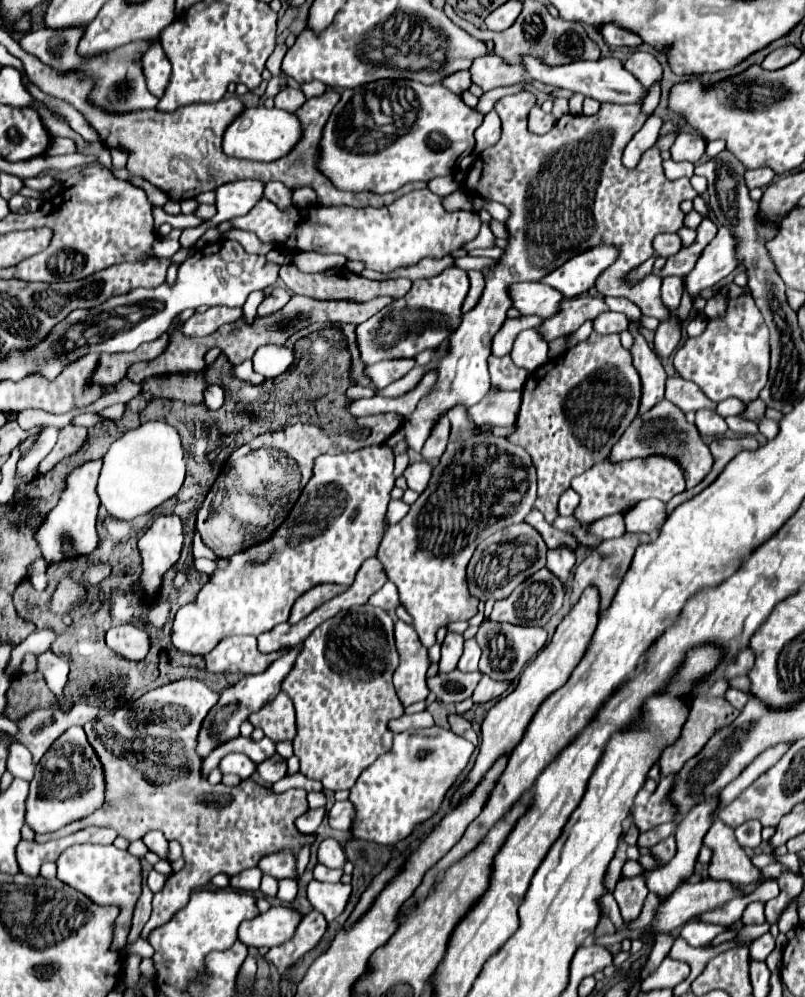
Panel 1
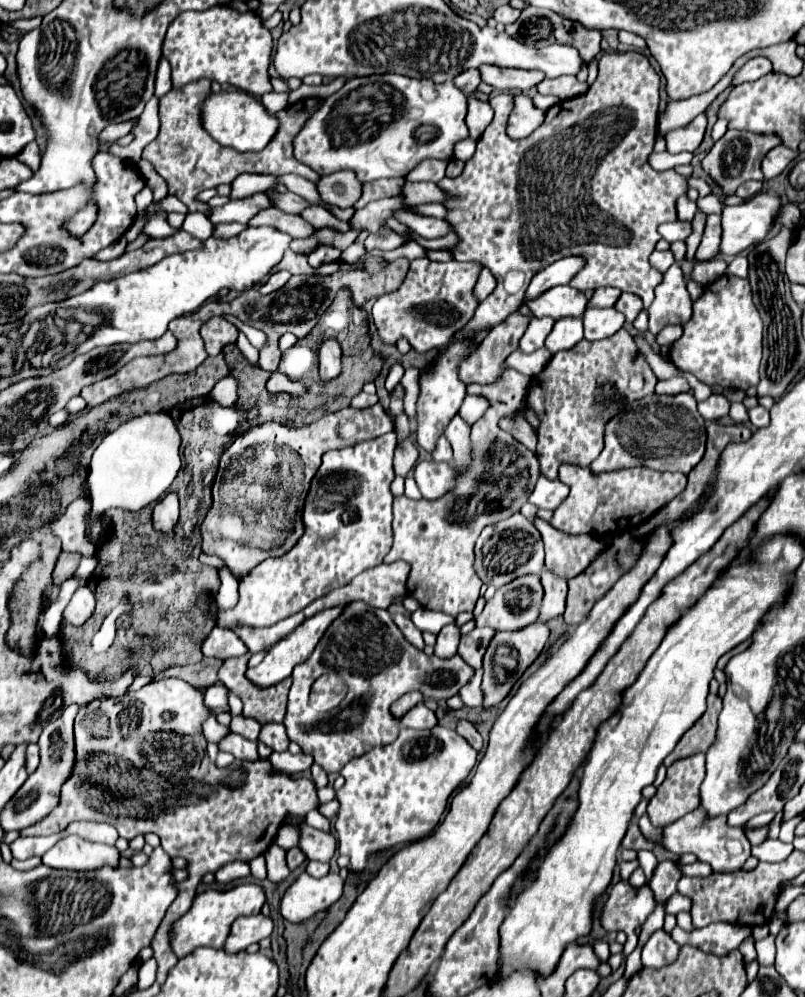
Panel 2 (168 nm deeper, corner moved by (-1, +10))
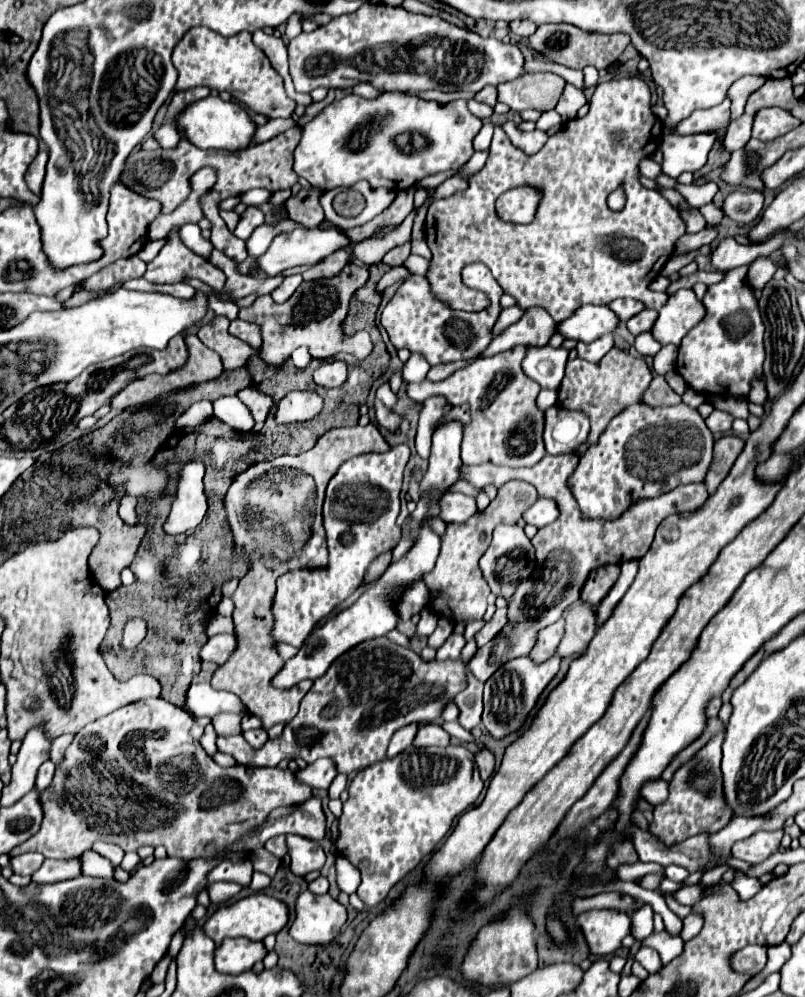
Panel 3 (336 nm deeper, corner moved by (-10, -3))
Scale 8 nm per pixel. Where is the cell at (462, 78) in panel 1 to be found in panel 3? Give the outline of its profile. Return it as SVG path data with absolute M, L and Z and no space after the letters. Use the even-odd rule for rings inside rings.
M495 86L483 88L481 92L475 94L475 100L477 100L477 102L485 102L485 104L489 104L489 106L493 108L495 102L497 102L497 88L495 88Z

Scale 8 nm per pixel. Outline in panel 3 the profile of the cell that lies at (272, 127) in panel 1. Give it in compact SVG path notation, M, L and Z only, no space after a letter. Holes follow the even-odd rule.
M207 96L183 108L175 118L175 128L181 136L185 136L191 144L201 150L239 150L251 144L251 136L255 134L257 126L251 122L245 108L237 102L221 100L219 96Z

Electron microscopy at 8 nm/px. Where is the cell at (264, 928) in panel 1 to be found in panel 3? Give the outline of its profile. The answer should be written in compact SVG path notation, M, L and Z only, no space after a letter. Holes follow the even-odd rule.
M227 938L215 948L215 970L221 974L239 974L243 970L251 970L251 966L263 956L267 950L261 942L251 942L247 938Z

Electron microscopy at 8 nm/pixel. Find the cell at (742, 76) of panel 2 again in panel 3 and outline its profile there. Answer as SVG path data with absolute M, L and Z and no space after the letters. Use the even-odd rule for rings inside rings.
M723 100L721 104L707 108L707 110L695 110L687 120L683 120L675 132L677 134L715 134L717 140L723 144L723 138L727 134L727 126L731 124L729 114L729 100Z

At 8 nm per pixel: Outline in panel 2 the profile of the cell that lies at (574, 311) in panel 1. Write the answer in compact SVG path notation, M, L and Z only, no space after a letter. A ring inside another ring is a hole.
M600 287L592 293L588 307L612 307L618 297L620 297L620 291L616 287Z

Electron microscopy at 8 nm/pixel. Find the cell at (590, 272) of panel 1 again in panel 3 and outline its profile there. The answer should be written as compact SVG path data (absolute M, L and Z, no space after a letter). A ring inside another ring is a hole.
M529 308L517 324L507 326L491 342L491 348L487 348L487 352L483 352L483 358L511 350L515 346L525 346L525 348L547 346L549 338L555 334L555 326L551 326L551 324L553 324L553 320L543 308Z

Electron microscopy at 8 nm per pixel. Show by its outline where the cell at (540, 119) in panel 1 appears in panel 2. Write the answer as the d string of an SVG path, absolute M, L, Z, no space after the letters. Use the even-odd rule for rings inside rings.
M518 93L514 97L514 111L510 115L510 123L508 123L508 135L512 139L522 139L526 135L530 135L534 129L538 129L544 123L546 111L538 109L532 99L524 93Z

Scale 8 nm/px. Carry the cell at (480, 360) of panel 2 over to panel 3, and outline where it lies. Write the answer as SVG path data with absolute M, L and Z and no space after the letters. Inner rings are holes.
M513 348L491 358L479 358L465 368L453 372L441 382L423 380L407 384L405 392L411 400L423 402L429 396L443 396L451 406L467 404L471 412L471 424L463 430L461 460L465 466L475 464L501 464L501 466L535 466L547 452L543 448L543 412L537 408L539 384L535 384L521 370L525 348Z

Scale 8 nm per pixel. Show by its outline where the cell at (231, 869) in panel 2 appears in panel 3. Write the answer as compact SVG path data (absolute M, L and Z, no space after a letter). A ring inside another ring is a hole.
M213 882L207 892L211 898L211 904L223 904L227 900L231 900L233 896L237 896L243 888L239 888L239 884L231 884L231 882Z

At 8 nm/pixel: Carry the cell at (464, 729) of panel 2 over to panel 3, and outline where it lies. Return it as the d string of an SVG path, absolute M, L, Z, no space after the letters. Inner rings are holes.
M481 750L475 760L477 760L477 766L479 766L481 778L483 780L489 780L491 774L495 772L495 758L493 758L493 754L489 750Z

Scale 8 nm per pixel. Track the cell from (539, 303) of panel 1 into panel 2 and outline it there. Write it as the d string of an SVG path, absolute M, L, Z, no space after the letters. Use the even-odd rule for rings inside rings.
M556 285L538 295L536 299L526 301L534 317L552 317L552 319L562 319L562 317L582 317L586 309L586 295L576 291L570 285Z

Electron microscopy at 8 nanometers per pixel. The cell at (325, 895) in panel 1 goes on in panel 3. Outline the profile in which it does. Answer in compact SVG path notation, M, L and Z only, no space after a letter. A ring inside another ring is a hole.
M309 890L297 898L297 918L291 936L301 944L329 944L347 920L347 910L329 894L315 896Z

